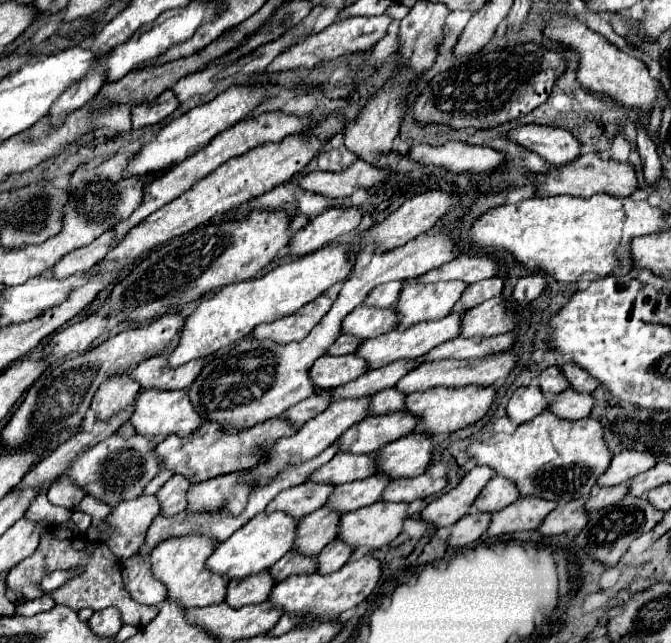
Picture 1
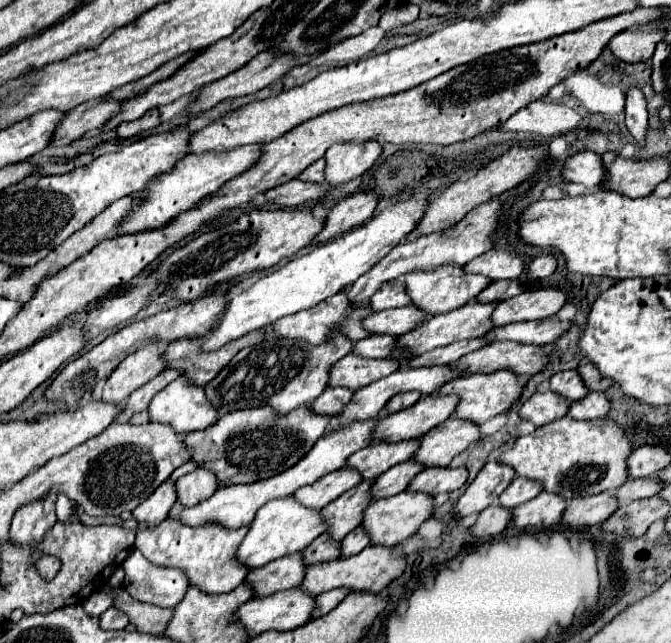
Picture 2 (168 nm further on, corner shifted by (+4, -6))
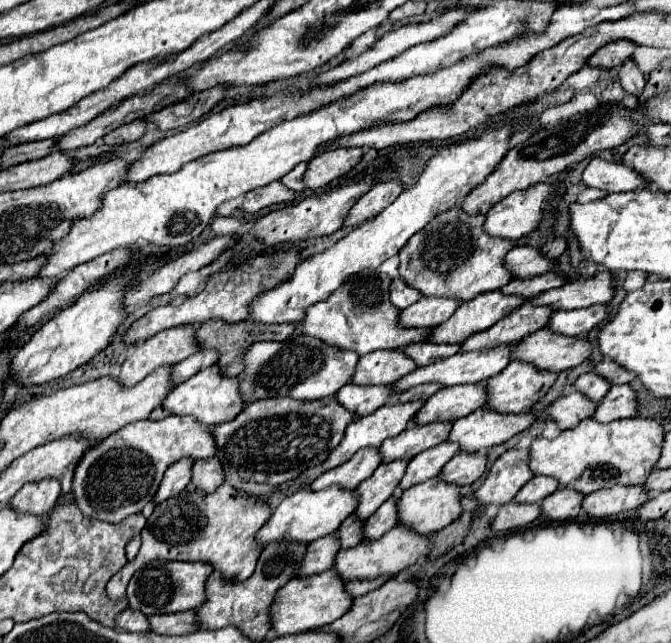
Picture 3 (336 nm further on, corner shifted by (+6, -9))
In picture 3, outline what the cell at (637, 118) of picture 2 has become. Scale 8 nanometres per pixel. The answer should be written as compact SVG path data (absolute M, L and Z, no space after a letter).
M628 58L628 60L620 66L618 74L620 74L620 84L622 84L622 88L624 88L626 92L636 94L636 96L642 94L644 74L642 74L642 72L638 70L638 66L634 64L634 58Z

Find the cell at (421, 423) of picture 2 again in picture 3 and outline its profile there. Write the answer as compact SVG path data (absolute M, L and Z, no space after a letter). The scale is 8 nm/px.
M458 384L448 386L434 394L416 416L418 424L428 422L442 422L442 420L458 420L462 416L468 416L470 412L478 410L488 402L486 384Z

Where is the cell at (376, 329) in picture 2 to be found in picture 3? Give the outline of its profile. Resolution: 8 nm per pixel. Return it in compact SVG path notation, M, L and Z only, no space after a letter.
M420 298L414 306L406 308L400 314L402 326L438 326L446 322L456 308L462 304L462 300L456 298Z

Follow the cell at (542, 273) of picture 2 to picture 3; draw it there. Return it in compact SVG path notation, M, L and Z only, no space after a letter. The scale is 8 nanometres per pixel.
M554 238L552 242L546 242L542 250L546 252L548 258L558 258L566 250L566 240L564 238Z

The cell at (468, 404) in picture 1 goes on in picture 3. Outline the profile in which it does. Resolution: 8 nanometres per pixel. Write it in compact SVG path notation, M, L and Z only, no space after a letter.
M510 362L500 374L486 382L488 388L488 408L498 412L524 412L532 408L538 400L546 396L550 386L556 382L558 374L550 370L540 370L526 362Z

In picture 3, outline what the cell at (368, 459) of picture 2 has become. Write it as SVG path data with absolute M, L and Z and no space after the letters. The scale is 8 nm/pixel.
M430 422L430 424L410 424L404 432L382 442L384 462L392 458L414 458L426 448L444 442L452 430L452 422Z

